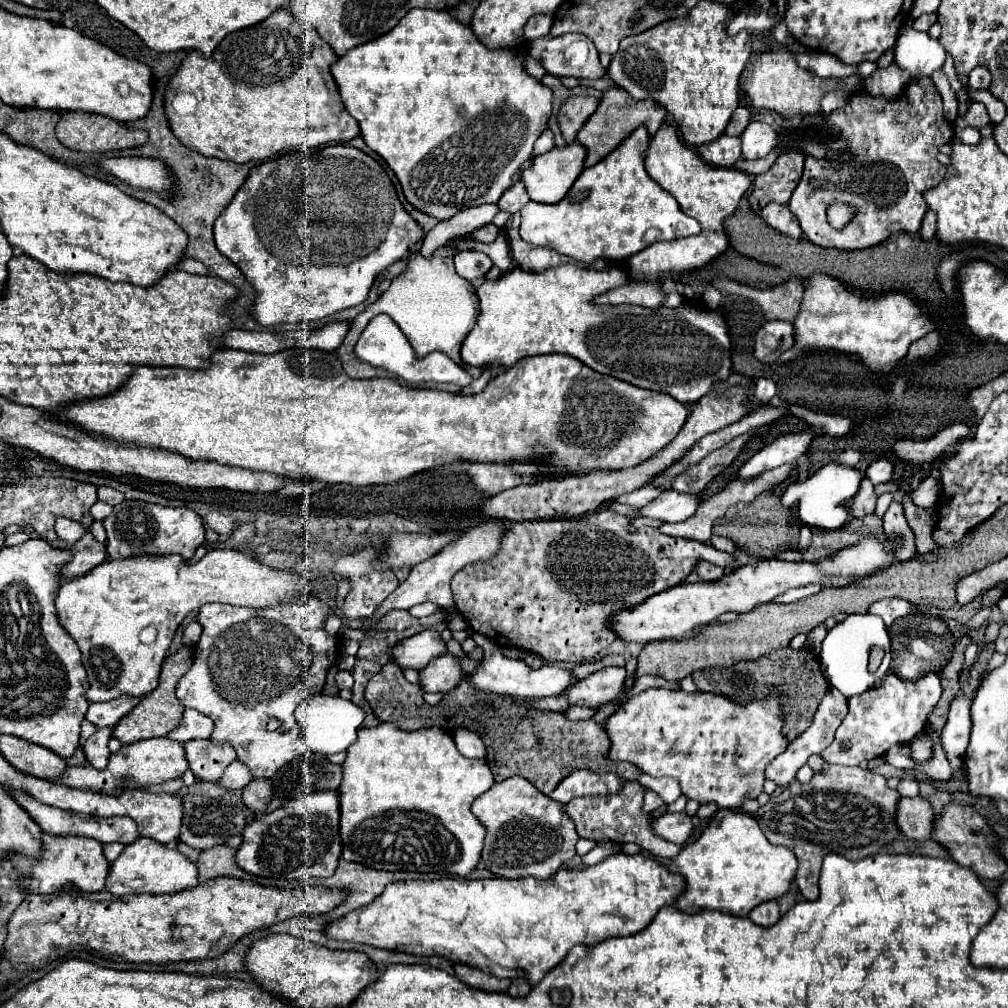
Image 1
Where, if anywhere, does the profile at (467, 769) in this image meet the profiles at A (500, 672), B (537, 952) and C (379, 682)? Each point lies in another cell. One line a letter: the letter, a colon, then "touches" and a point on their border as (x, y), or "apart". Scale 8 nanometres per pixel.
A: apart
B: touches (456, 877)
C: touches (417, 728)

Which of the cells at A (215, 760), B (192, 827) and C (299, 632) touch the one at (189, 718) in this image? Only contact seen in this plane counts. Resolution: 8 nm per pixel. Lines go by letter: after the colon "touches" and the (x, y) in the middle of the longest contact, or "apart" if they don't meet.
A: touches (196, 738)
B: apart
C: touches (206, 716)

